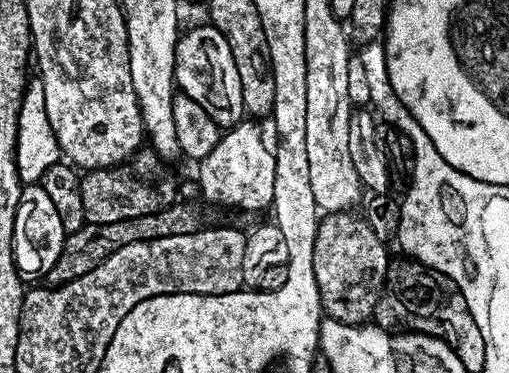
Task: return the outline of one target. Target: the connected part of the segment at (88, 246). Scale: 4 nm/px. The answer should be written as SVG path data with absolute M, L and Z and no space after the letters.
M174 203L157 213L138 215L134 219L122 219L118 223L102 223L101 225L86 223L78 231L67 234L64 249L61 251L58 261L48 271L47 284L55 287L64 284L65 281L73 281L76 277L86 275L90 271L94 271L94 267L98 267L98 263L102 263L107 257L114 255L114 251L122 251L122 247L130 247L130 243L142 243L150 239L166 239L170 235L195 233L202 225L195 207L180 204Z

